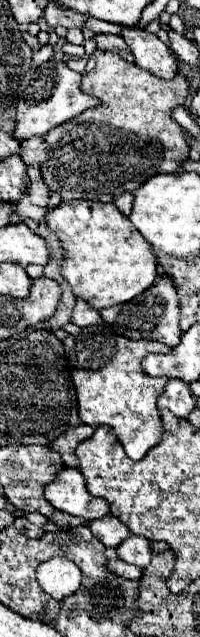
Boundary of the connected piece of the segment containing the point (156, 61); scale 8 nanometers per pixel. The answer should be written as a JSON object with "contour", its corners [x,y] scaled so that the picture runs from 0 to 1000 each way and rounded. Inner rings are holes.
{"contour":[[[620,44],[610,60],[650,72],[680,91],[680,104],[820,126],[860,126],[890,116],[880,91],[780,53],[740,53],[730,47],[700,44]]]}

